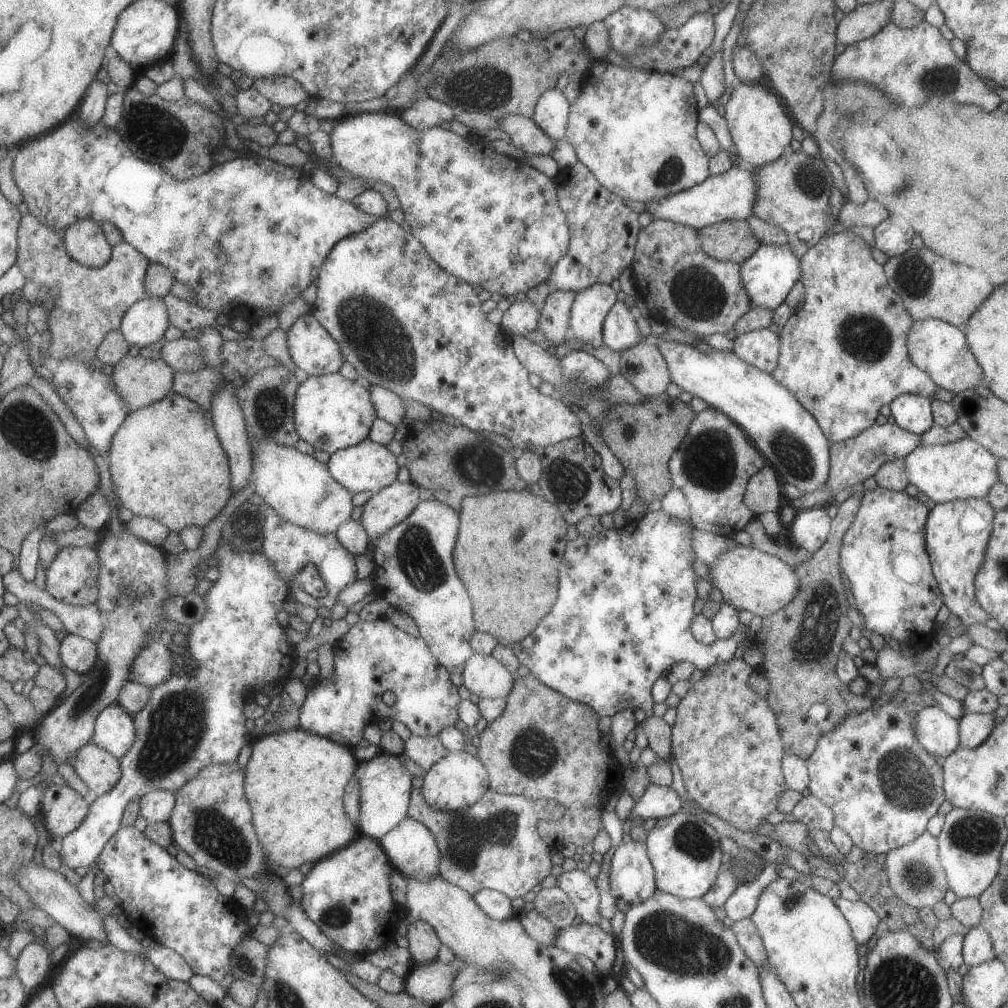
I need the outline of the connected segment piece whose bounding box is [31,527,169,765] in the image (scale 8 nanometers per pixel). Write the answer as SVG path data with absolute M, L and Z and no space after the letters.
M123 527L121 534L113 535L105 528L95 550L100 557L99 597L95 606L105 620L101 638L96 644L96 661L87 682L79 685L55 710L42 718L42 723L31 737L37 750L51 756L56 764L72 764L73 754L92 740L96 718L107 705L116 702L120 689L129 681L131 664L136 654L148 644L147 634L153 624L163 620L161 603L169 597L164 591L165 552Z

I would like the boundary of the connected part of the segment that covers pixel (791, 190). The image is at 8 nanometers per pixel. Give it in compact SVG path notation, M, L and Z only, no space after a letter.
M789 146L774 161L751 168L756 179L756 195L752 214L781 228L788 237L792 253L800 260L836 221L829 218L829 192L833 185L831 174L821 157L807 155L803 151L793 151Z

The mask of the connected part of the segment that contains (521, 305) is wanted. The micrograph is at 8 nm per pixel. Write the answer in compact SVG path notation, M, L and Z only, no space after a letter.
M527 298L520 301L513 301L508 310L502 314L499 324L503 332L512 332L513 335L523 335L532 331L537 326L539 311Z

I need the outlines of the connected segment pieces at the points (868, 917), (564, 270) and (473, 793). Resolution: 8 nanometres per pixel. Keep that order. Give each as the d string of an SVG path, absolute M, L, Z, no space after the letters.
M839 896L832 901L849 923L855 942L866 944L867 940L873 936L877 924L879 924L880 920L877 913L861 900L850 901Z
M579 161L575 162L573 166L560 168L554 181L559 208L566 216L569 242L565 254L555 263L549 273L546 280L547 284L551 286L552 290L576 293L595 283L609 285L612 280L618 280L623 269L629 267L633 260L636 236L640 229L639 222L637 222L638 214L623 204L622 199L617 195L602 187L593 176L593 173Z
M465 751L448 752L426 770L419 789L429 808L449 812L461 810L477 802L488 789L488 782L488 772L477 757Z

